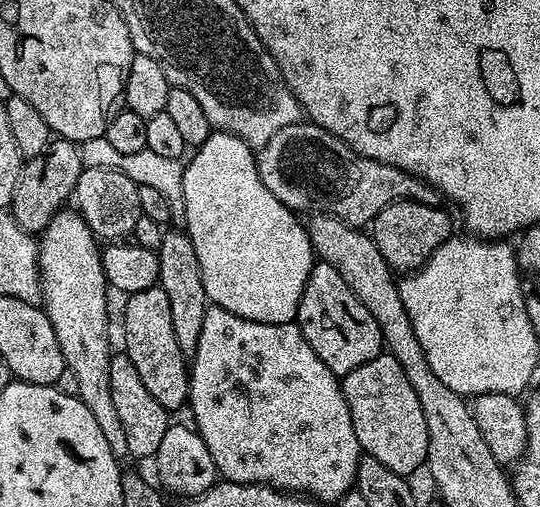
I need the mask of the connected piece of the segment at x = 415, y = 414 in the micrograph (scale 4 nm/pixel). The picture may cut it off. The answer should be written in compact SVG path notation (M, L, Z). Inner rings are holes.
M381 354L357 366L357 370L342 377L341 383L360 449L405 477L422 469L427 463L429 430L425 426L421 402L417 402L417 393L409 386L401 362L390 354Z

